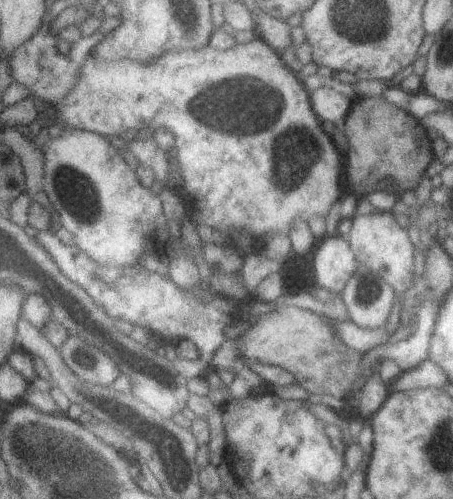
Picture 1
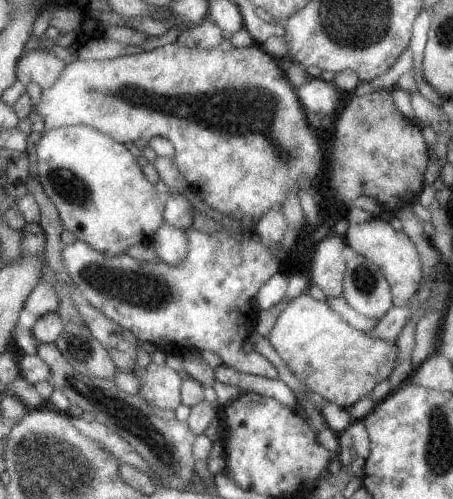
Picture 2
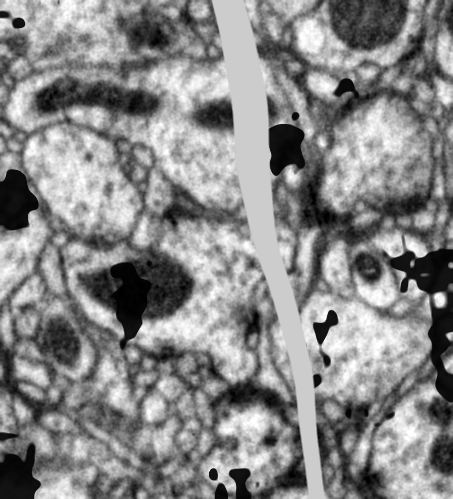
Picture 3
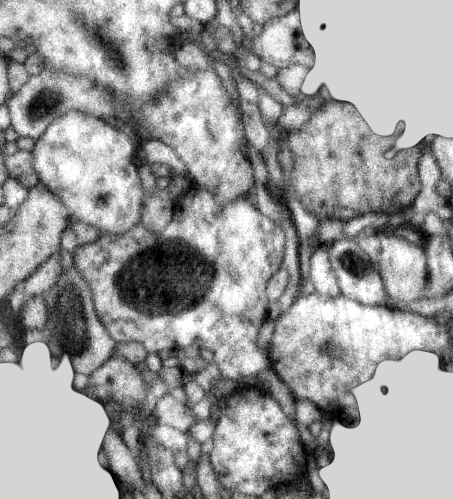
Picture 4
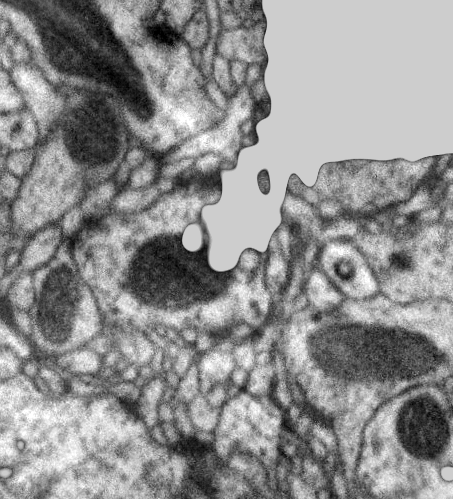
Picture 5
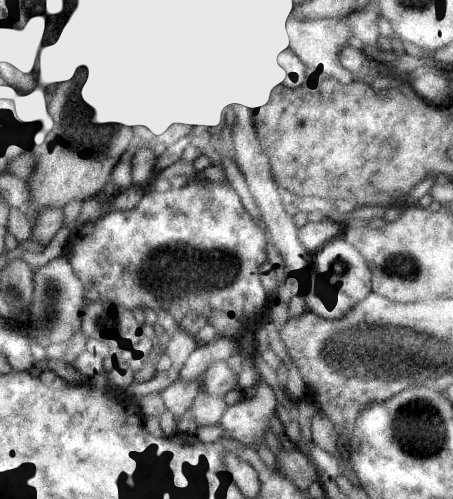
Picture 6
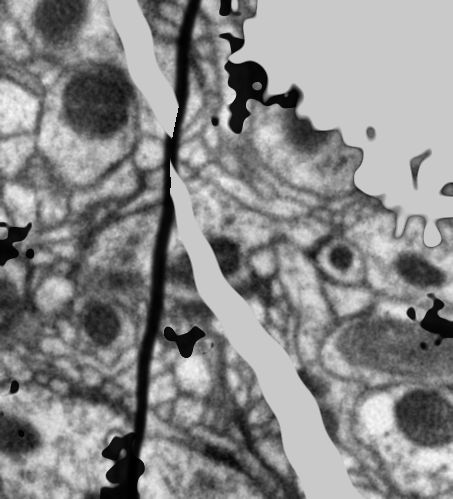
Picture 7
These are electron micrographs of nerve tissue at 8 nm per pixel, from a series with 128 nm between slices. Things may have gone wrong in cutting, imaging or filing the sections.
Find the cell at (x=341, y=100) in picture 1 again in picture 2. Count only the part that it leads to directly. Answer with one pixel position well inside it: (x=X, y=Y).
(x=321, y=98)

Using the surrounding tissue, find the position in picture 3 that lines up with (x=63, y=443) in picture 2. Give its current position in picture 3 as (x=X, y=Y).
(x=52, y=445)

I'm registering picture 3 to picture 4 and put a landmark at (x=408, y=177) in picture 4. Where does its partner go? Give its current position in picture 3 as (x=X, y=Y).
(x=418, y=176)

